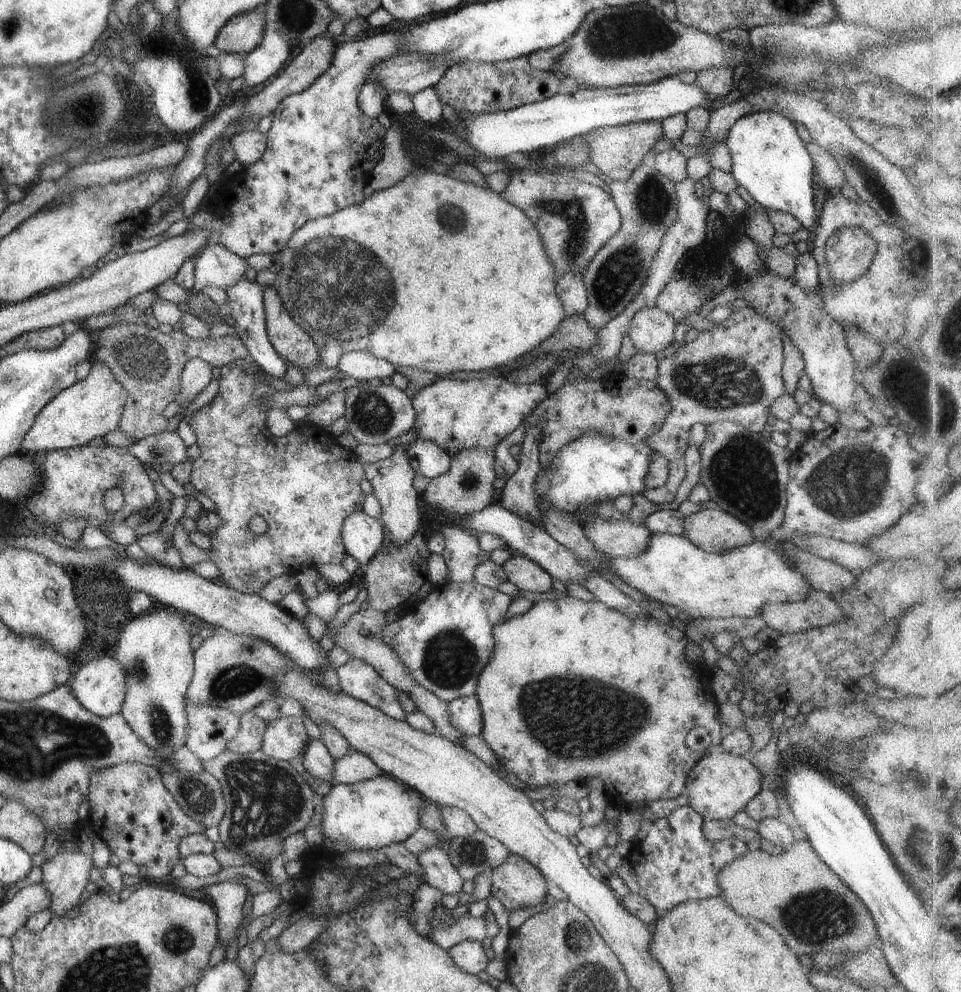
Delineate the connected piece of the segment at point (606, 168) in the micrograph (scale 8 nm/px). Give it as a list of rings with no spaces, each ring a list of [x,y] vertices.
[[[661,121],[632,122],[617,126],[602,126],[586,134],[584,139],[589,148],[589,162],[609,180],[624,181],[631,176],[631,172],[642,163],[643,156],[651,152],[653,144],[664,138]]]

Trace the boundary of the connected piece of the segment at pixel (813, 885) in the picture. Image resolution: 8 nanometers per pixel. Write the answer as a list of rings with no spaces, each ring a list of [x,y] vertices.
[[[806,838],[795,840],[778,855],[769,855],[761,849],[745,852],[743,856],[719,868],[717,886],[718,896],[735,910],[735,914],[753,916],[769,924],[775,932],[783,936],[785,944],[793,950],[795,956],[817,952],[847,952],[852,955],[866,950],[869,942],[878,939],[875,922],[865,904],[826,864],[823,864]]]

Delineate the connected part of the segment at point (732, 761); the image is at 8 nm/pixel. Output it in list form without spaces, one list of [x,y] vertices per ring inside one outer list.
[[[715,749],[702,756],[687,772],[684,792],[688,796],[688,805],[695,810],[703,819],[727,820],[733,818],[733,815],[741,811],[742,808],[761,790],[761,774],[759,770],[741,755],[734,755]]]

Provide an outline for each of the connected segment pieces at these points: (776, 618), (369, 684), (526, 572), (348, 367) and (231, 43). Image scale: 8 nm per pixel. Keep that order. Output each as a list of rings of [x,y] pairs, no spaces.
[[[815,589],[809,590],[799,602],[765,604],[761,606],[759,616],[769,628],[780,634],[819,628],[843,620],[843,612],[831,595]]]
[[[351,658],[335,669],[341,691],[359,702],[369,704],[391,719],[403,722],[405,712],[394,688],[365,660]]]
[[[512,555],[501,565],[507,581],[519,590],[542,593],[551,589],[551,576],[525,556]]]
[[[349,351],[339,355],[336,370],[343,376],[352,376],[357,381],[388,381],[395,371],[394,364],[378,359],[363,351]]]
[[[261,9],[242,12],[227,19],[217,32],[214,45],[221,53],[245,55],[255,48],[263,36],[265,18]]]

